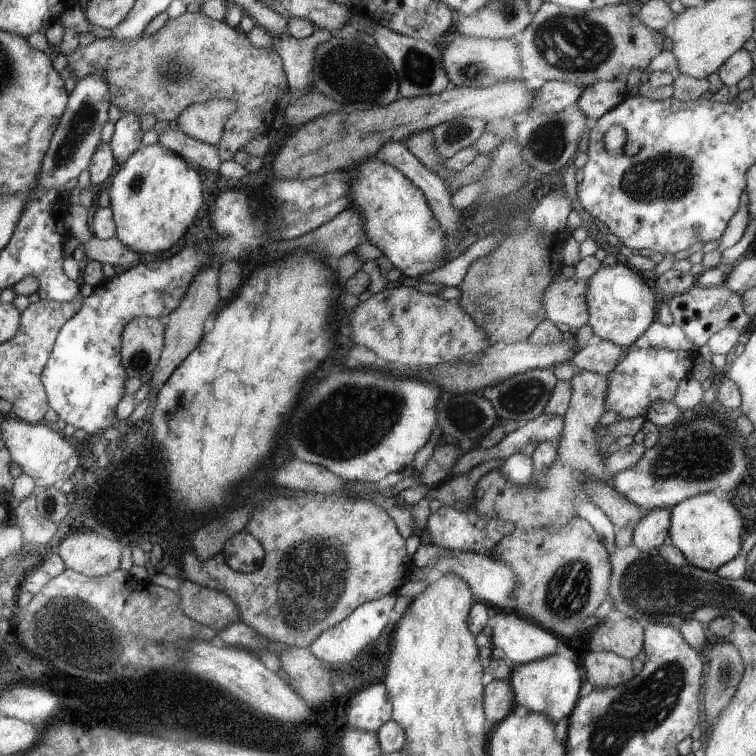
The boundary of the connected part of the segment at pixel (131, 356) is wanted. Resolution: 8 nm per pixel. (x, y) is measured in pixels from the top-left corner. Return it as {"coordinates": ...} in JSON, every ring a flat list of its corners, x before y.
{"coordinates":[[136,317,123,330,123,364,130,378,149,379,162,358,166,346,160,319]]}

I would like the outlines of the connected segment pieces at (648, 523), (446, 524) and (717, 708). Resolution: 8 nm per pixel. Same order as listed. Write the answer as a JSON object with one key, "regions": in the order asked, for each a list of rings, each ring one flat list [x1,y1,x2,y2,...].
{"regions":[[[652,509,633,530,632,544,643,553,655,554,666,540,671,523,671,509]],[[444,505,437,512,429,515,424,533,430,542,440,545,442,548,463,553,480,553,492,557,495,544,506,535,511,535,515,528,515,524,511,522,485,519,470,508,460,511,454,506]],[[719,638,703,653,707,664,703,698,705,720,714,726,718,714,734,698,738,684,743,680,745,662,740,648,729,639]]]}

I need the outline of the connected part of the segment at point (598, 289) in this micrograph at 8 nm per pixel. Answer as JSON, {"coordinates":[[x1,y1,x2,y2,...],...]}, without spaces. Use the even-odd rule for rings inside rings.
{"coordinates":[[624,265,604,266,588,279,588,304,591,310,590,328,601,339,626,348,632,346,654,323,656,300,654,292,642,280,638,270,630,270]]}

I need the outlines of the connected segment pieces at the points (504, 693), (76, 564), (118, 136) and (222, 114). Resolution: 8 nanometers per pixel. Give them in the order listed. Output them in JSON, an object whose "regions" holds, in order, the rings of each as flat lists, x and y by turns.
{"regions":[[[494,679,490,682,485,692,485,708,488,720,499,723,504,720,514,706,515,691,508,686,508,682]],[[77,532,68,535,54,551,60,555,68,569,75,570,77,573,84,573,89,577,97,577,107,575,109,572,115,571,120,566,120,544,114,540,108,540,96,532]],[[124,113,114,128,112,139,108,143,114,150,115,160,118,164,123,165,140,148,142,128,140,128,138,115]],[[212,99,191,104,173,123,178,130,194,140,217,145,231,116,237,111,232,99]]]}

